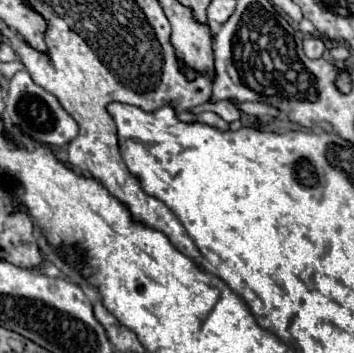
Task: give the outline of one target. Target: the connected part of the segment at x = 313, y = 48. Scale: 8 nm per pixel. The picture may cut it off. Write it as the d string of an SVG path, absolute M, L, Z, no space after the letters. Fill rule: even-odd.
M307 37L303 41L303 47L305 47L305 55L311 57L311 59L319 59L323 55L323 51L325 51L323 41L317 39L317 37Z

